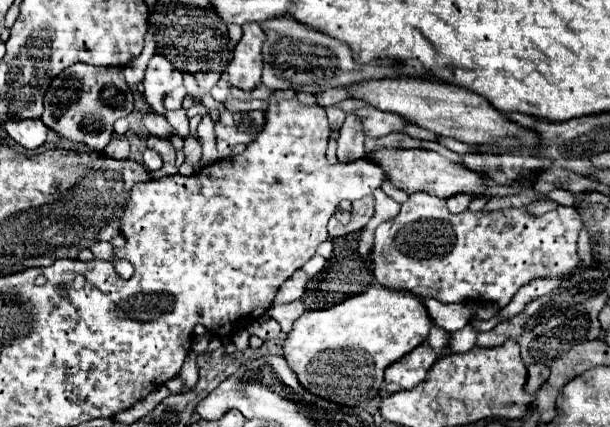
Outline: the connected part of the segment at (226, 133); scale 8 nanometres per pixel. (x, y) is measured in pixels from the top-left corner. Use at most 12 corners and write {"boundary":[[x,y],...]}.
{"boundary":[[222,112],[214,124],[220,158],[250,144],[264,112]]}

